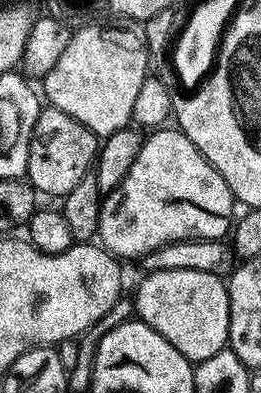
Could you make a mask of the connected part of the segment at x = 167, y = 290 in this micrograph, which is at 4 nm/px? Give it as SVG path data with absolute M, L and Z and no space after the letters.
M199 269L150 271L135 294L135 311L140 322L159 333L183 357L196 365L226 350L229 341L229 288L221 275Z

